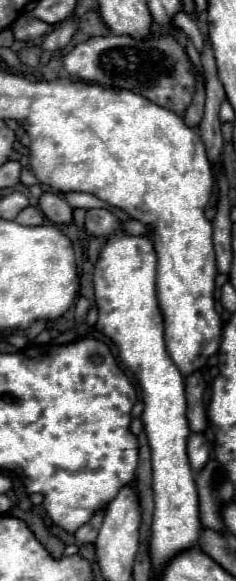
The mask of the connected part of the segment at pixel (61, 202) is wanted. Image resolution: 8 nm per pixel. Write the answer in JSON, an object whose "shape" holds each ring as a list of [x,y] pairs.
{"shape":[[[49,191],[43,193],[39,197],[39,207],[51,223],[61,225],[61,223],[69,223],[73,219],[73,209],[69,207],[69,203],[55,193],[49,193]]]}

